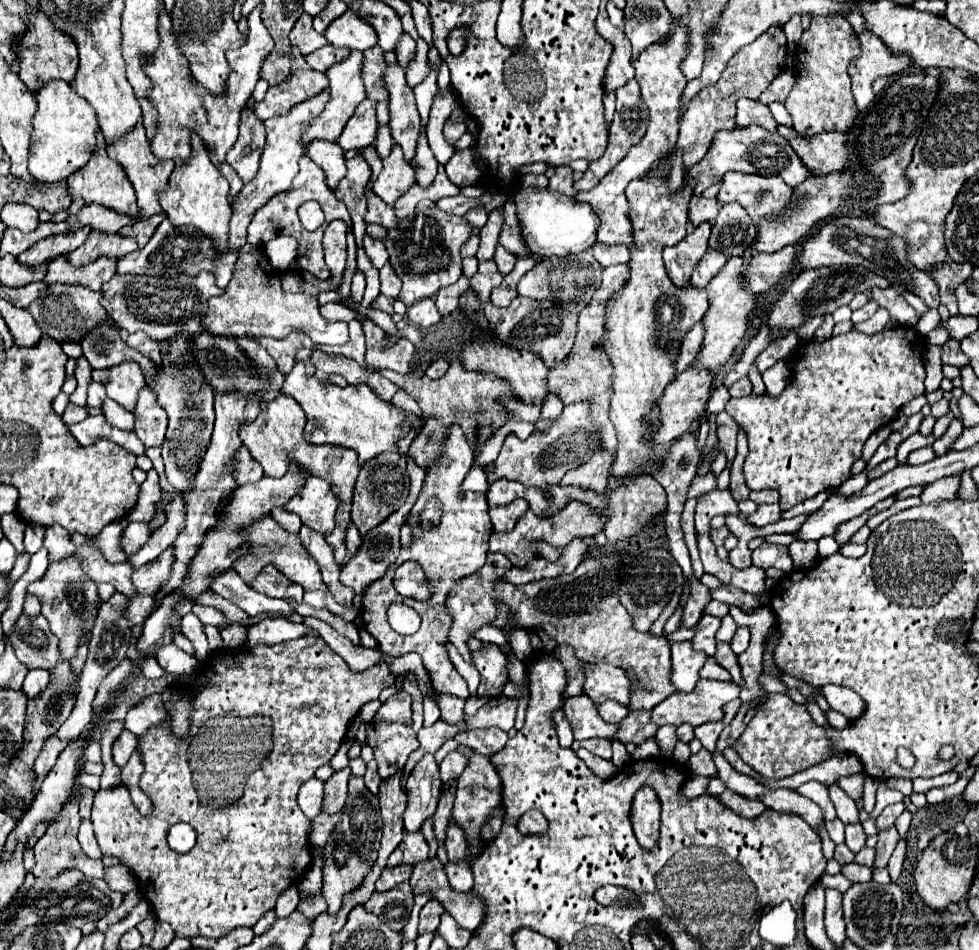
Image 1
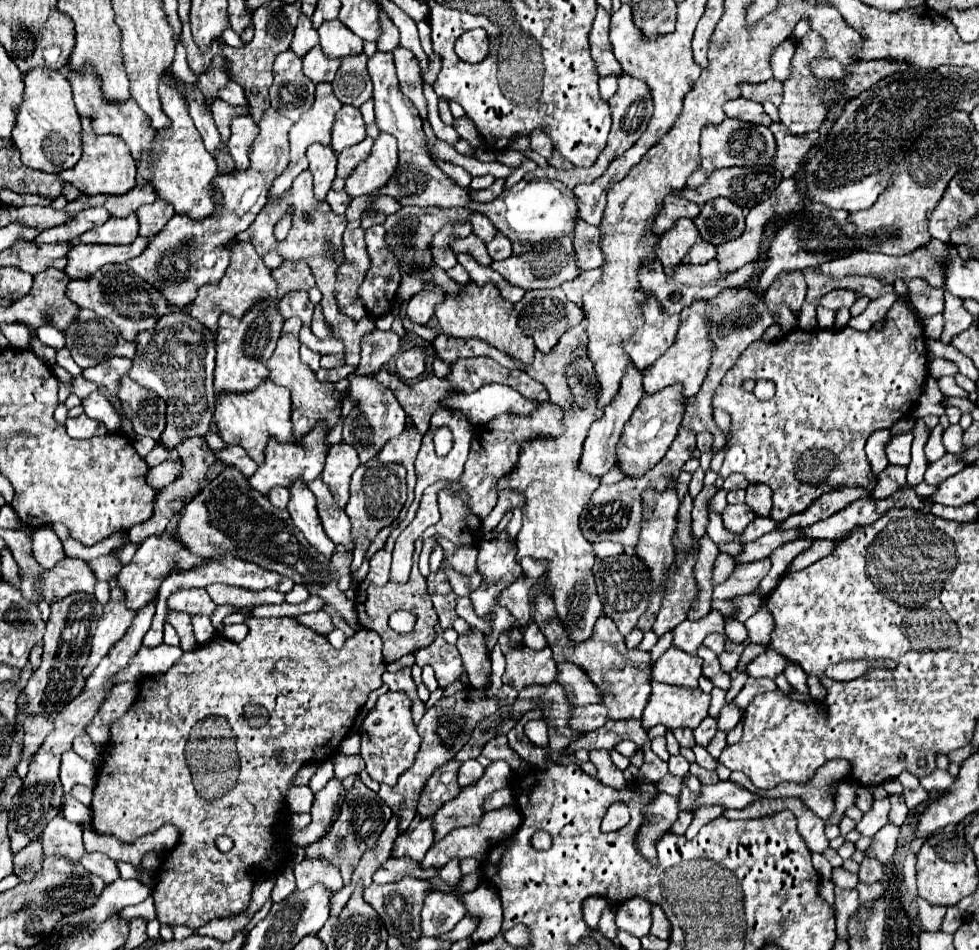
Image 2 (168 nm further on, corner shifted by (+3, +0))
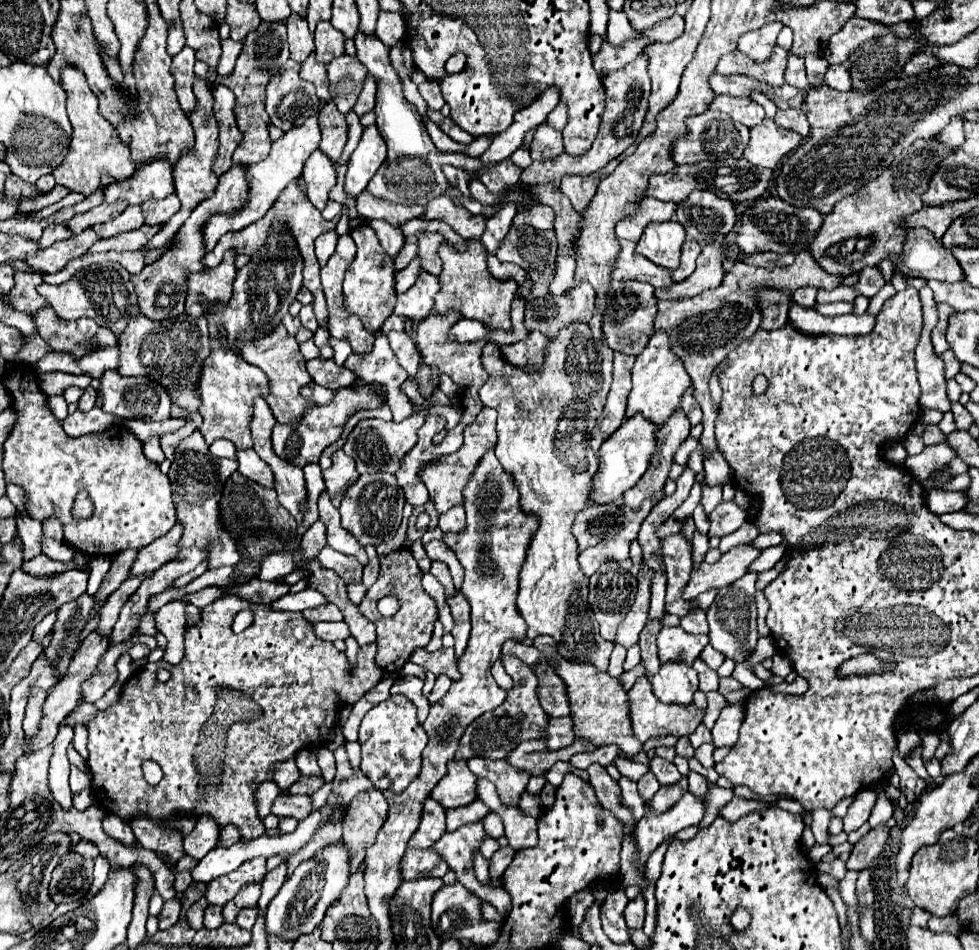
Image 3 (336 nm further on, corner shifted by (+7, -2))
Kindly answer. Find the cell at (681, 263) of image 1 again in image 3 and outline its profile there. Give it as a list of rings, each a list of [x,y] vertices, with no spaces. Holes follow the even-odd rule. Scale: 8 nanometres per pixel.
[[[678,221],[650,223],[638,241],[636,251],[660,267],[676,269],[680,263],[680,249],[684,239],[686,231]]]

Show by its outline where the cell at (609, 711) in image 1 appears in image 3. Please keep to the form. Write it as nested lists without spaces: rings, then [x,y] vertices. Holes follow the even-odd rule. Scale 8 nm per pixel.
[[[570,715],[568,717],[552,717],[548,723],[546,741],[548,741],[548,749],[552,749],[552,751],[574,743],[576,741],[574,719]]]

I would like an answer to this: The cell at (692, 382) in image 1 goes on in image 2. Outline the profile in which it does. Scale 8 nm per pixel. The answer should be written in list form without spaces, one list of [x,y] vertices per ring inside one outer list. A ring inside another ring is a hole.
[[[672,385],[654,395],[642,397],[642,401],[638,403],[638,409],[634,409],[630,421],[626,421],[620,441],[616,445],[616,461],[622,473],[626,477],[638,479],[648,469],[652,469],[670,449],[678,433],[678,427],[682,423],[682,417],[684,417],[684,397],[682,397],[680,385]]]

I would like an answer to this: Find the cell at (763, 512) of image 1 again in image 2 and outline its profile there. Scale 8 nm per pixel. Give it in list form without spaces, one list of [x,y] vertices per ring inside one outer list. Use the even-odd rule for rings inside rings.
[[[742,503],[742,505],[726,505],[726,509],[722,511],[722,519],[724,519],[724,527],[730,533],[738,535],[748,527],[748,523],[756,519],[756,515],[746,503]]]

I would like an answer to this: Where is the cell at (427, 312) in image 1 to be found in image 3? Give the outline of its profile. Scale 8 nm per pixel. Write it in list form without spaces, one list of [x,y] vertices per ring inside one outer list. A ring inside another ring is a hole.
[[[422,273],[406,293],[398,295],[394,313],[404,315],[414,323],[418,323],[432,313],[436,293],[438,293],[438,277],[430,273]]]

